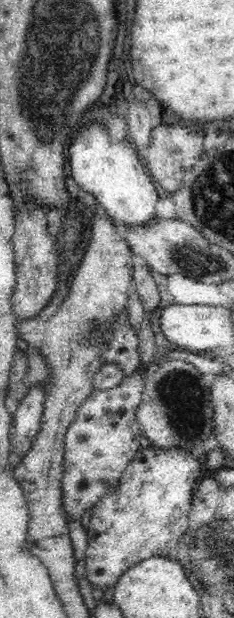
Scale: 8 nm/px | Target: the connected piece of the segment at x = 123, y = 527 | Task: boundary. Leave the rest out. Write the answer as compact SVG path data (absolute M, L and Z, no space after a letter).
M184 448L139 449L119 482L91 511L87 526L85 574L92 588L113 588L123 571L150 556L175 559L178 543L188 531L189 514L200 471L199 453Z

